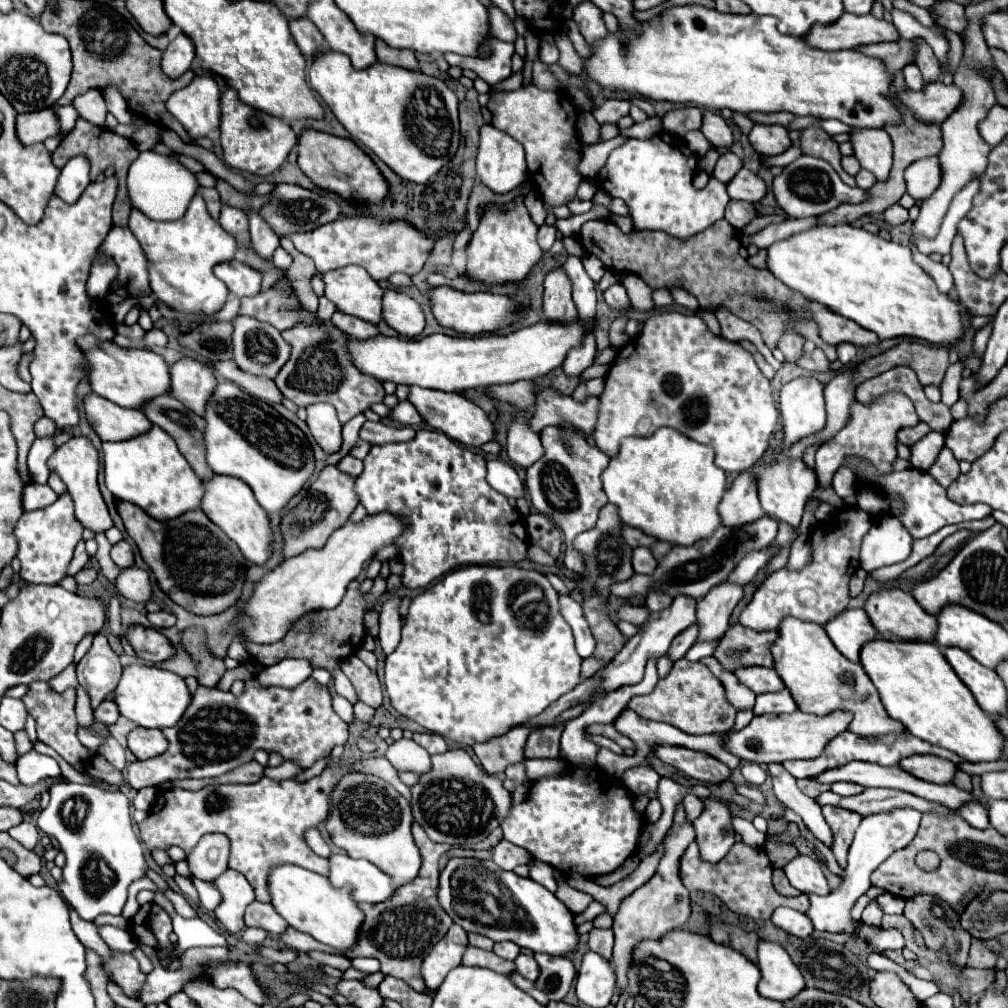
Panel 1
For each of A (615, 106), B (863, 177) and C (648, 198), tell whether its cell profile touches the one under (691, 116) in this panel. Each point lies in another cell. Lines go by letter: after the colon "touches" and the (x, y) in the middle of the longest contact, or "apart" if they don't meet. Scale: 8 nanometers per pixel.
A: apart
B: apart
C: touches (672, 133)

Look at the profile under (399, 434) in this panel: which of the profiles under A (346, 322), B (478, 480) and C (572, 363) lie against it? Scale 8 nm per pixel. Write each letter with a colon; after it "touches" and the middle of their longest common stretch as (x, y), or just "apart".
A: apart
B: touches (396, 441)
C: apart

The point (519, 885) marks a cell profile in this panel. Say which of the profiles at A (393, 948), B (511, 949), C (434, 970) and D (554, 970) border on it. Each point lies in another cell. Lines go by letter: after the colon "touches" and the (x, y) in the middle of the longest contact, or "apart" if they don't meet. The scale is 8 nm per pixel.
A: touches (439, 901)
B: touches (509, 940)
C: touches (460, 927)
D: touches (550, 954)

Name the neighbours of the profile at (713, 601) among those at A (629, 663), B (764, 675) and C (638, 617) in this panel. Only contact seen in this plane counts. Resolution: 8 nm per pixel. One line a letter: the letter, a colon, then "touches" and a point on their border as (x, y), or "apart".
A: touches (695, 611)
B: apart
C: apart

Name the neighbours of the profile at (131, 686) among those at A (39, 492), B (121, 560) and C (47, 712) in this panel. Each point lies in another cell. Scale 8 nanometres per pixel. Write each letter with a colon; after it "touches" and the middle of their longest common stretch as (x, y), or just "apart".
A: apart
B: apart
C: apart

